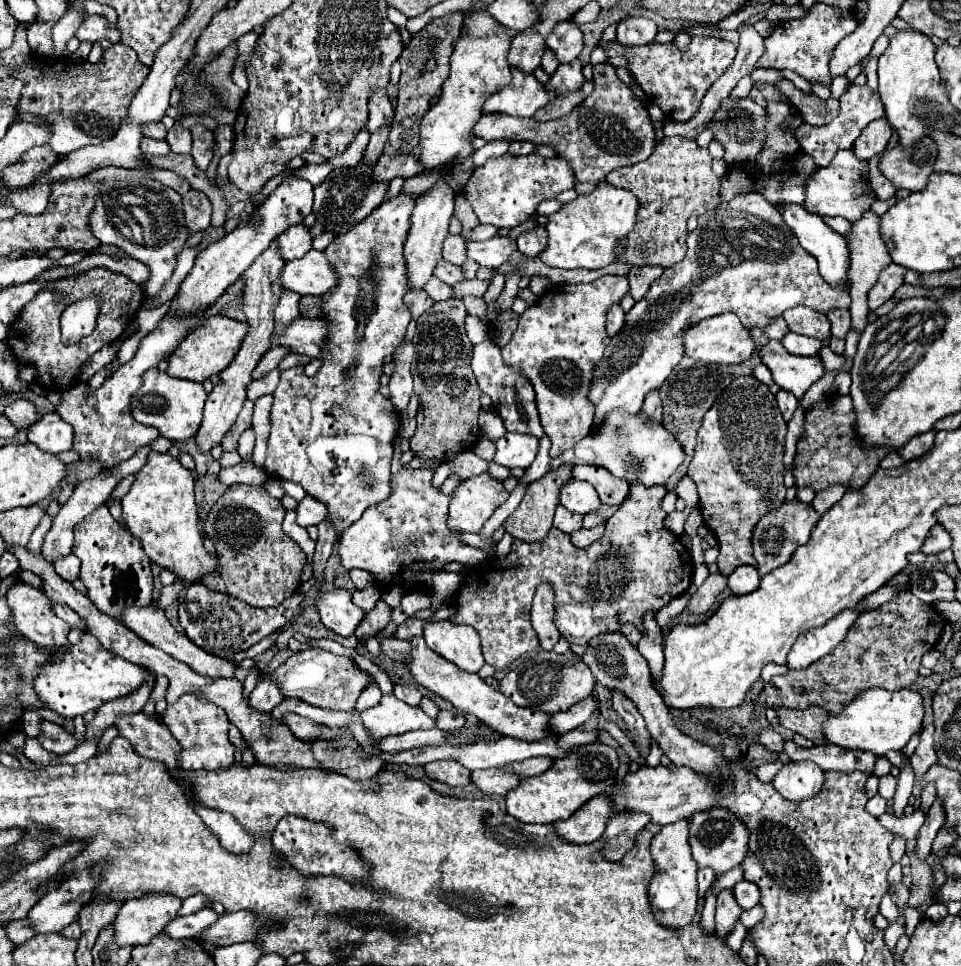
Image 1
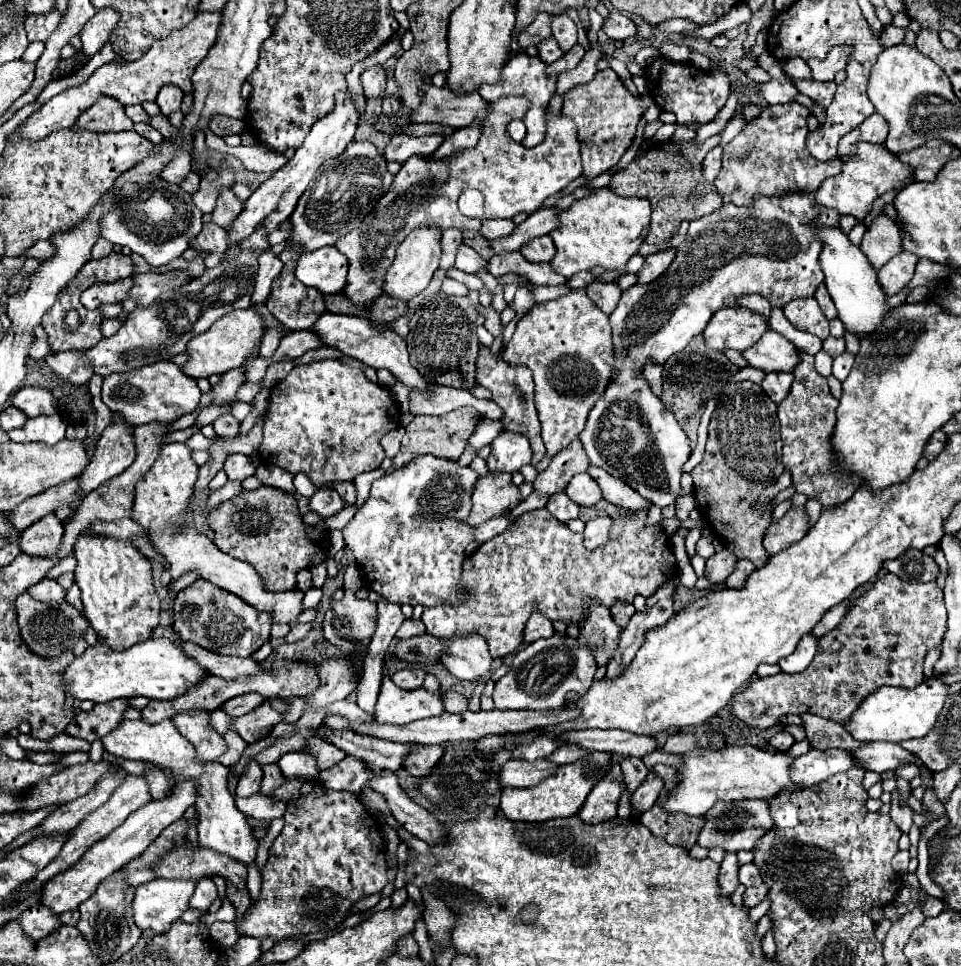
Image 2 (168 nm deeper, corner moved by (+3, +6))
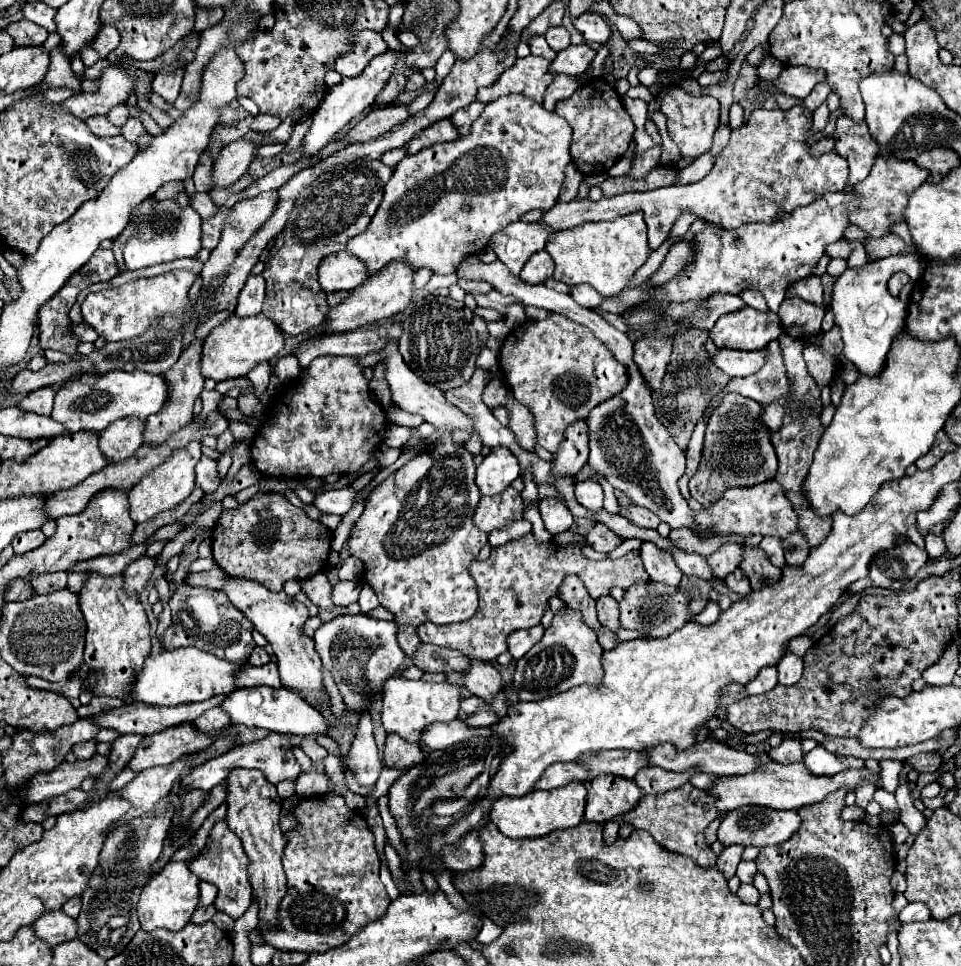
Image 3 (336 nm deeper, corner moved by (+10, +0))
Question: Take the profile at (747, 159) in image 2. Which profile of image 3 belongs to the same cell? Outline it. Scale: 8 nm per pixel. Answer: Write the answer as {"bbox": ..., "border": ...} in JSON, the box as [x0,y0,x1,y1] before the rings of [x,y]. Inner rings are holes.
{"bbox":[541,106,849,252],"border":[[[793,106],[789,110],[781,110],[781,108],[777,108],[777,110],[763,110],[763,108],[753,110],[749,120],[739,130],[731,132],[729,144],[725,146],[725,150],[717,158],[713,170],[703,180],[693,182],[689,186],[667,186],[667,188],[657,188],[657,190],[647,190],[647,192],[625,192],[625,194],[619,194],[619,196],[601,198],[599,202],[591,202],[587,198],[585,200],[571,200],[571,202],[557,202],[551,210],[543,212],[541,222],[545,226],[553,228],[553,232],[559,232],[559,230],[575,228],[575,226],[585,224],[585,222],[615,220],[617,216],[641,210],[645,214],[645,224],[649,228],[649,248],[651,248],[651,252],[657,250],[663,244],[663,240],[667,238],[667,234],[673,226],[673,222],[677,220],[677,216],[683,210],[691,210],[701,220],[719,224],[723,228],[739,228],[745,222],[773,222],[773,218],[779,210],[791,212],[797,206],[811,204],[813,200],[817,200],[825,192],[843,192],[845,186],[847,186],[849,168],[847,168],[845,158],[841,158],[837,152],[829,152],[829,154],[819,156],[819,158],[807,156],[809,146],[805,146],[805,140],[807,140],[805,132],[809,130],[809,118],[811,116],[809,116],[809,112],[805,114],[803,106]]]}

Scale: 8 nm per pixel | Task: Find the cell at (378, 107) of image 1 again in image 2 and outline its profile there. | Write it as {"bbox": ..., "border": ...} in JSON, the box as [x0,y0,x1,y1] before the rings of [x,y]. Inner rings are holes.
{"bbox":[362,66,386,98],"border":[[[372,66],[362,72],[362,88],[366,98],[378,98],[384,96],[386,88],[386,72],[382,66]]]}

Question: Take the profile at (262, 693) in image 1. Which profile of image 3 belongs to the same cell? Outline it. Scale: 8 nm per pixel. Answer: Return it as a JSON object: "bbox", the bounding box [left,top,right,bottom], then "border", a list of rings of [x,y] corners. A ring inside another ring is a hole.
{"bbox":[195,708,231,732],"border":[[[211,708],[211,710],[207,710],[203,716],[199,716],[195,720],[195,726],[201,732],[223,730],[223,728],[229,728],[229,724],[231,724],[231,720],[227,720],[227,712],[223,712],[221,708]]]}

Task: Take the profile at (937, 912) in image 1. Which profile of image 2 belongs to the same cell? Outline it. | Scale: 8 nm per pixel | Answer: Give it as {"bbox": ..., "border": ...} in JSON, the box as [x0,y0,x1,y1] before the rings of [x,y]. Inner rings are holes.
{"bbox":[922,896,944,918],"border":[[[928,896],[928,898],[922,902],[922,914],[924,914],[926,918],[936,916],[936,914],[940,914],[942,910],[944,910],[944,906],[942,906],[942,900],[938,900],[938,898]]]}

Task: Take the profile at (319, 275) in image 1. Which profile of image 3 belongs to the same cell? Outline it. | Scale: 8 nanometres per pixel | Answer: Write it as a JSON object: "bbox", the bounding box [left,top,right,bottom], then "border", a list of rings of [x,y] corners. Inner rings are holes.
{"bbox":[317,252,367,294],"border":[[[347,252],[329,254],[323,260],[323,264],[319,264],[317,272],[319,272],[319,284],[325,294],[353,290],[367,278],[363,262]]]}

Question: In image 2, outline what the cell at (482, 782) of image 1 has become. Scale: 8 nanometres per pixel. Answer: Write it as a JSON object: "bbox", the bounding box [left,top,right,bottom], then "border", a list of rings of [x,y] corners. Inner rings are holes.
{"bbox":[500,760,558,788],"border":[[[550,760],[538,762],[508,762],[500,774],[500,786],[514,786],[514,788],[530,788],[540,784],[544,778],[556,774],[558,764]]]}

